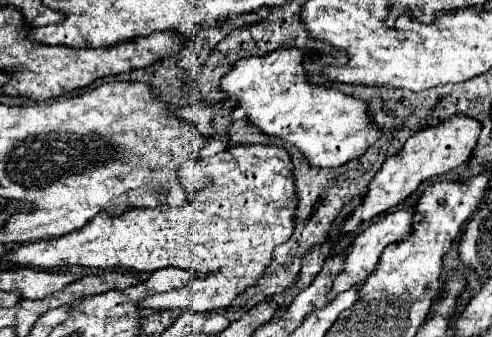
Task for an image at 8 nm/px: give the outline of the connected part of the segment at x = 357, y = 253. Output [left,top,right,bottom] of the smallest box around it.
[328,210,414,300]

